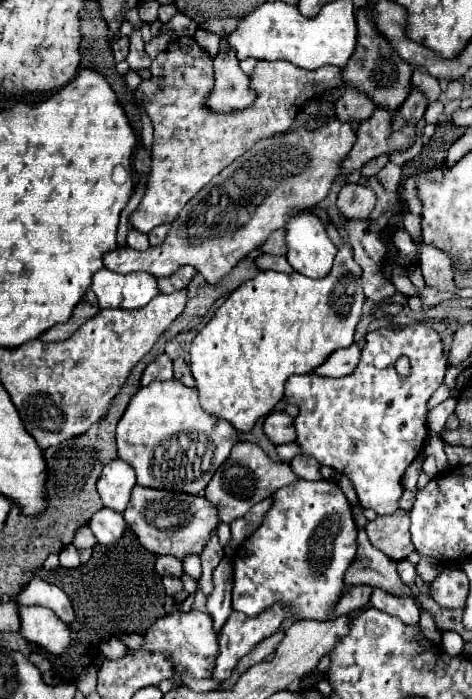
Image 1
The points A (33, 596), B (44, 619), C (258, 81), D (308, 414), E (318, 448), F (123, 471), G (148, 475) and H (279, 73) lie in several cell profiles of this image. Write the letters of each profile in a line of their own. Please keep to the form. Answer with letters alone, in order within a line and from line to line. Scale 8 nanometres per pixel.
A
B
C H
D E
F
G

